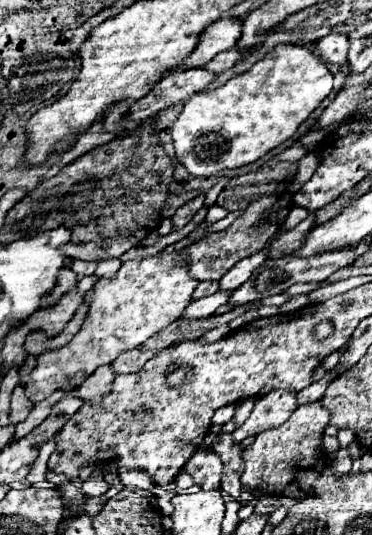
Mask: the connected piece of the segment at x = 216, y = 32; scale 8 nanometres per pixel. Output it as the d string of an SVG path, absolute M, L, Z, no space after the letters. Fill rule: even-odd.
M223 17L215 21L211 27L207 27L207 31L203 31L199 47L193 51L191 59L183 63L183 67L203 67L217 53L233 49L241 37L241 25L241 19L235 17Z

